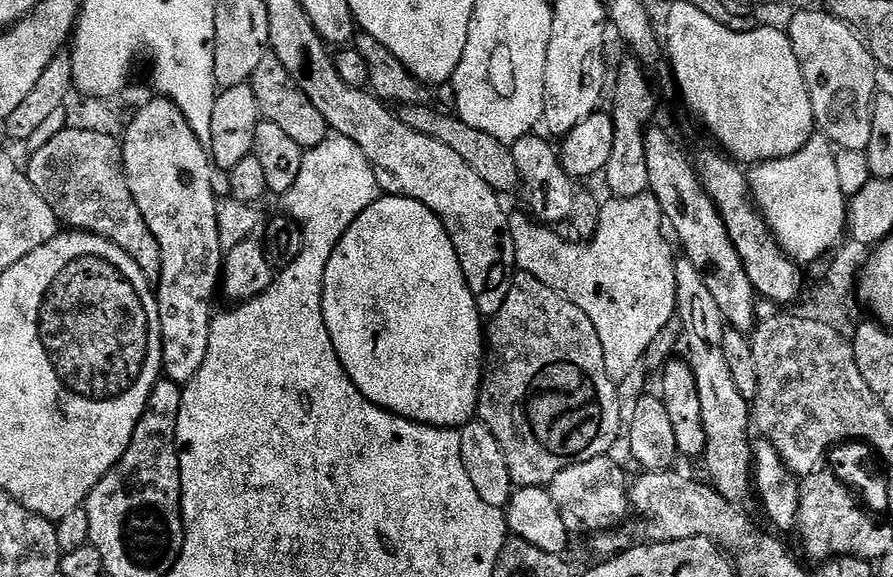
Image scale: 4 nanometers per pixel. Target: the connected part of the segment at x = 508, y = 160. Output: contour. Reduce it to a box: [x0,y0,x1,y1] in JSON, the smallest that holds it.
[398,103,521,193]

